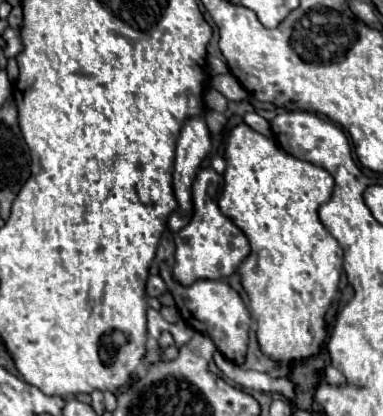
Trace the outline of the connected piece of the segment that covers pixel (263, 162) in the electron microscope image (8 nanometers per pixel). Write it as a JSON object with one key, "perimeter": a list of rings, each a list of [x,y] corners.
{"perimeter":[[[244,123],[232,129],[232,133],[230,133],[230,137],[228,137],[228,145],[226,145],[226,155],[224,155],[224,159],[226,159],[226,173],[224,173],[226,185],[224,185],[224,191],[222,191],[222,197],[220,197],[218,205],[220,205],[220,211],[222,211],[236,227],[242,229],[242,233],[246,235],[246,239],[248,239],[248,243],[250,243],[250,249],[252,249],[250,255],[248,255],[248,257],[242,261],[242,265],[240,265],[240,275],[242,275],[242,287],[246,289],[246,293],[248,293],[248,297],[250,297],[252,317],[256,319],[256,327],[258,327],[258,329],[256,329],[256,335],[258,335],[260,351],[262,351],[268,359],[276,361],[278,365],[298,365],[300,361],[304,361],[304,359],[308,359],[308,357],[316,357],[316,355],[320,353],[320,349],[322,349],[322,343],[324,343],[324,339],[326,339],[326,321],[324,321],[324,317],[326,317],[326,311],[330,309],[330,305],[332,305],[332,301],[334,301],[334,297],[336,297],[336,293],[338,293],[338,281],[340,281],[340,273],[342,273],[342,255],[338,255],[338,241],[326,231],[326,227],[324,227],[324,225],[320,223],[320,219],[318,219],[318,207],[324,205],[324,203],[330,199],[332,189],[334,189],[334,179],[332,179],[332,175],[330,175],[326,169],[316,167],[316,165],[306,163],[306,161],[300,161],[300,159],[294,159],[292,155],[286,155],[272,139],[268,139],[268,137],[264,137],[264,135],[258,135],[256,131],[252,131],[252,129],[246,127]]]}

